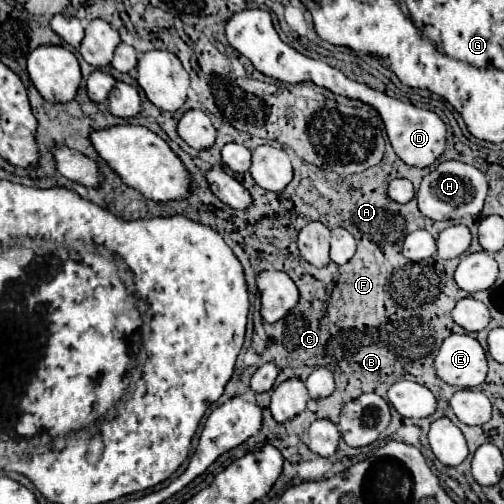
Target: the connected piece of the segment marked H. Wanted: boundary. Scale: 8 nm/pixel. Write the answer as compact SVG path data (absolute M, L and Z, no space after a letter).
M455 160L441 162L431 174L423 178L417 192L419 210L431 220L459 220L463 216L477 216L483 210L485 196L487 196L485 176L475 166Z

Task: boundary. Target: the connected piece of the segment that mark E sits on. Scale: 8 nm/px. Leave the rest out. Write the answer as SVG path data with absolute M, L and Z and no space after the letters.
M451 334L435 358L437 376L457 388L475 388L485 382L487 358L481 344L469 334Z

